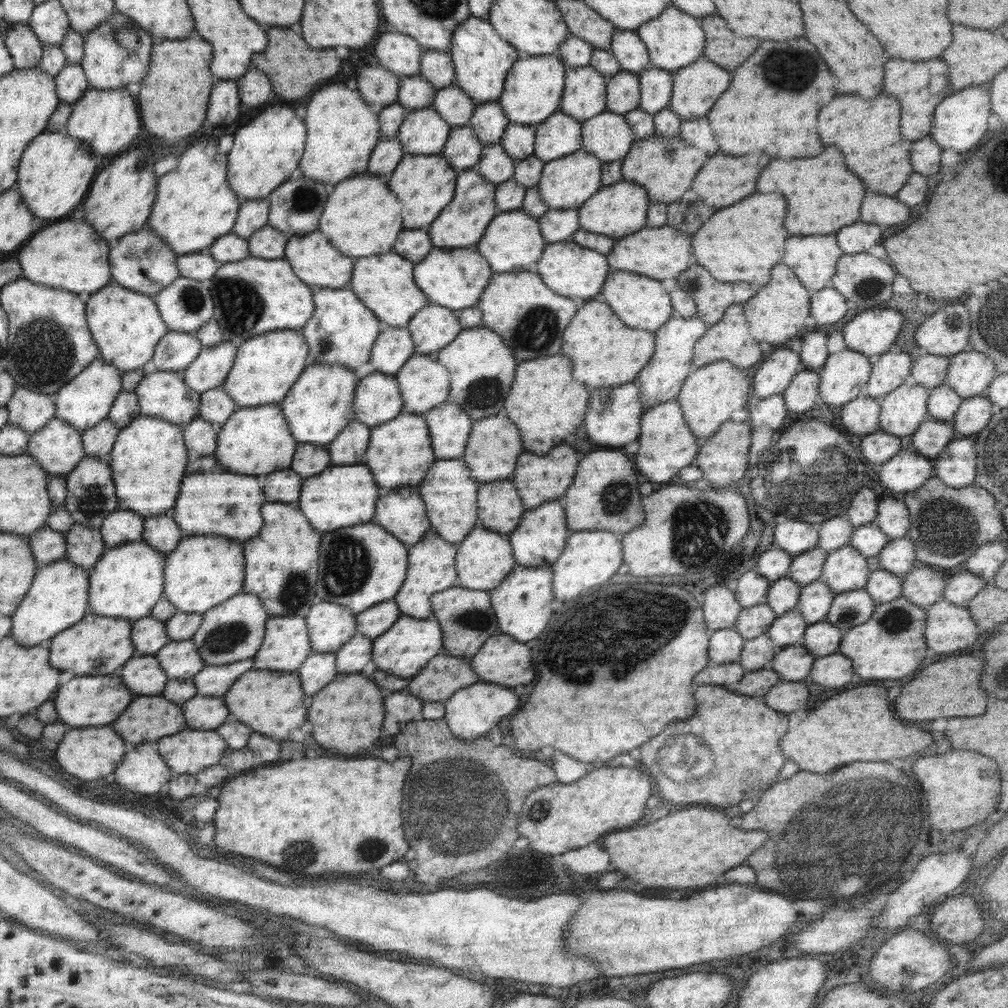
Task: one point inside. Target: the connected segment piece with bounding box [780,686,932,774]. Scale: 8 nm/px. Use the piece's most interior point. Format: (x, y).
(829, 738)

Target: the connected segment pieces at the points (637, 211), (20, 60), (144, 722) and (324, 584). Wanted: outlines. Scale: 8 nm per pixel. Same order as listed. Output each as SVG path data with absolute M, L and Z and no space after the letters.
M622 180L608 187L602 187L581 204L581 207L577 209L579 225L588 232L595 232L618 240L645 227L647 212L651 203L645 188L636 183Z
M30 25L10 26L6 32L5 45L18 70L36 67L43 53L43 44Z
M142 696L124 710L112 728L131 747L156 743L163 736L185 731L186 725L181 705L172 704L162 696Z
M372 522L362 523L354 528L340 528L334 532L326 532L322 536L320 546L320 562L318 562L320 580L316 584L316 596L322 601L335 602L356 614L375 604L392 600L406 578L409 549L392 536L392 533Z

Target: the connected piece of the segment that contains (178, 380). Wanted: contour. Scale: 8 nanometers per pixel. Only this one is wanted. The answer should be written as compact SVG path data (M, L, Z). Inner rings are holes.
M149 369L134 392L136 393L140 415L142 416L166 420L172 424L180 425L183 429L198 418L201 394L188 388L179 372Z

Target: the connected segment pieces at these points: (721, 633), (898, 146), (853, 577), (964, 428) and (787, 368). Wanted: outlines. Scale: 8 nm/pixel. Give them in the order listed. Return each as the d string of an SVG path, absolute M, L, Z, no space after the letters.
M734 628L714 631L708 645L710 664L736 663L743 651L744 643L745 638Z
M838 96L820 110L818 134L824 146L842 150L848 168L870 188L886 196L898 194L912 174L908 148L900 136L900 104L896 98L878 96L862 100L858 96Z
M850 544L829 552L820 580L835 594L864 589L871 573L866 559Z
M984 394L963 399L952 421L955 432L970 436L984 430L991 422L992 410L994 406Z
M784 348L772 352L768 360L754 374L754 384L751 389L756 396L755 401L782 394L794 376L805 370L796 348L791 350Z

